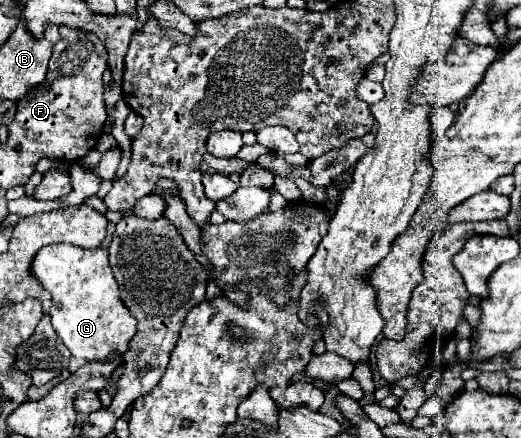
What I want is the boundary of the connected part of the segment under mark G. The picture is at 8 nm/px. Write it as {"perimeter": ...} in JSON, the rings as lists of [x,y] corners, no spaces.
{"perimeter":[[[48,244],[36,254],[32,274],[52,294],[52,326],[72,352],[68,370],[74,374],[88,362],[124,356],[136,334],[136,318],[120,298],[120,286],[108,262],[106,248],[80,248],[72,244]]]}

